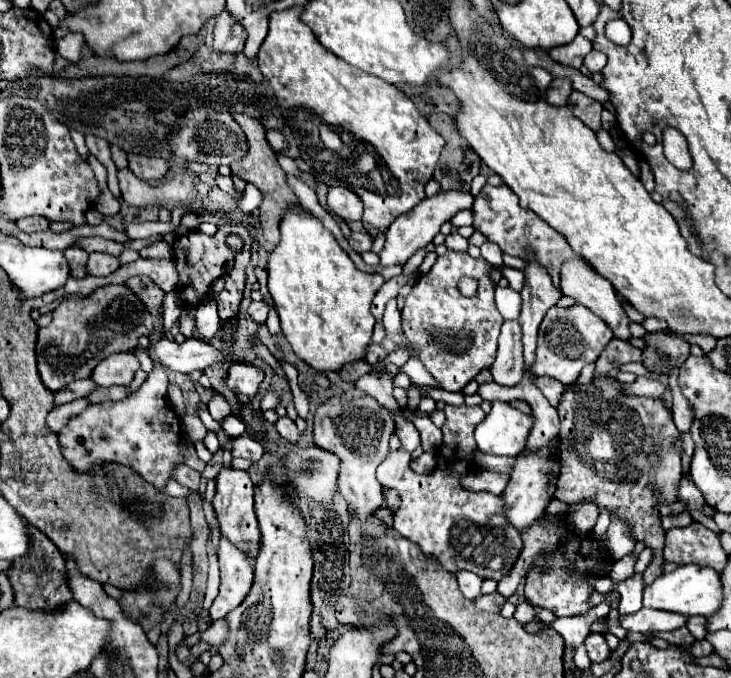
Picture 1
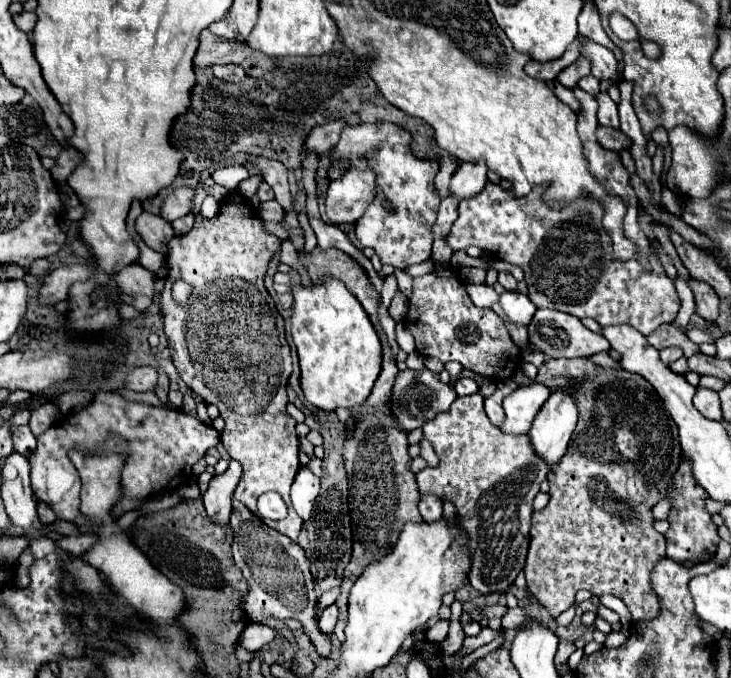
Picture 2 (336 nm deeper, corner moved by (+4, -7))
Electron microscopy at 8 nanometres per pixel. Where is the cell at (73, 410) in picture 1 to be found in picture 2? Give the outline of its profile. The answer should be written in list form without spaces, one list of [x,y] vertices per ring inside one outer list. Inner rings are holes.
[[[20,426],[12,430],[12,440],[14,440],[14,450],[22,454],[24,458],[30,458],[36,450],[36,436],[32,434],[30,426]]]

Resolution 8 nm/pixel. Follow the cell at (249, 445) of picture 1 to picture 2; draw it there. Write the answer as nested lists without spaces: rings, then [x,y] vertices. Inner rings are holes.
[[[230,460],[230,466],[224,474],[214,476],[208,484],[208,490],[202,496],[206,514],[210,520],[214,520],[216,526],[228,526],[230,514],[232,514],[232,494],[240,480],[242,466],[236,460]]]

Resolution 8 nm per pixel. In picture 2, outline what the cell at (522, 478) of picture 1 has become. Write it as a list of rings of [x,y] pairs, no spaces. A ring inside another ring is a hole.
[[[550,394],[528,432],[534,454],[548,466],[558,464],[566,454],[568,440],[576,428],[576,420],[578,410],[574,400],[570,400],[570,394]]]

